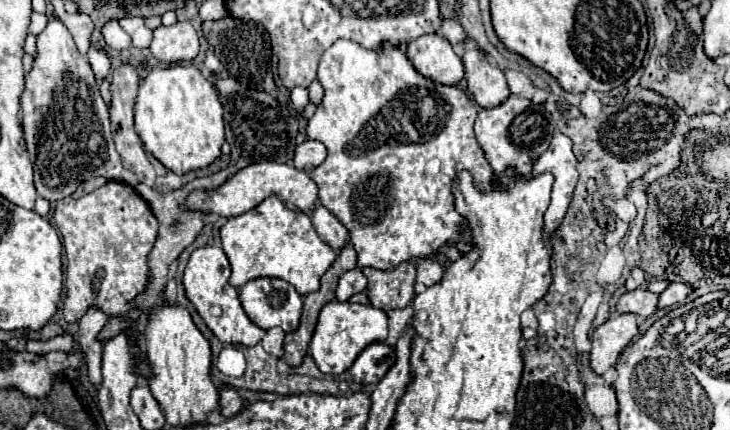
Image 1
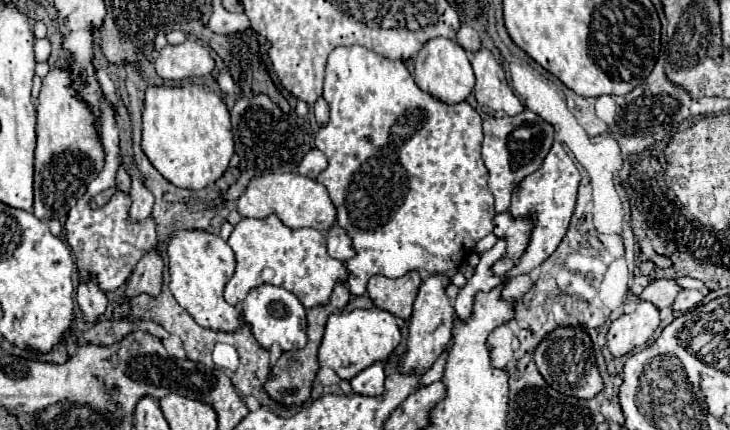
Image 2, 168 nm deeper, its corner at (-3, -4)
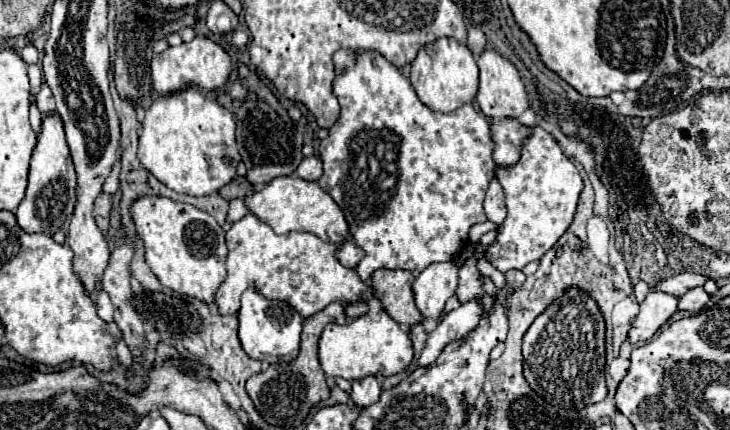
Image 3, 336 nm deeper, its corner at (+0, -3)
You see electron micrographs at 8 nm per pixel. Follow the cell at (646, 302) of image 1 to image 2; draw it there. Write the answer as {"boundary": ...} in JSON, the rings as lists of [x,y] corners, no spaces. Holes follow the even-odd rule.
{"boundary":[[[657,279],[643,289],[639,299],[653,303],[657,309],[665,309],[665,307],[671,307],[671,303],[679,291],[681,291],[681,287],[673,279]]]}

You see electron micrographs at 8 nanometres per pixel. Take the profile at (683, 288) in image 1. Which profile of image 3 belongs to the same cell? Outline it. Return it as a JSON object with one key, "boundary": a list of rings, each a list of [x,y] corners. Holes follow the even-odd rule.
{"boundary":[[[694,288],[690,292],[686,292],[682,298],[680,298],[680,304],[678,308],[680,310],[686,310],[686,312],[692,312],[692,314],[698,314],[700,310],[704,310],[710,302],[710,296],[704,288]]]}

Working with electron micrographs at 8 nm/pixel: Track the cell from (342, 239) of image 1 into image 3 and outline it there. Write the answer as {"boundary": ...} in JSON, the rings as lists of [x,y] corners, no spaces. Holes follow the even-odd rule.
{"boundary":[[[346,240],[346,242],[338,248],[336,256],[338,256],[338,260],[342,262],[342,266],[346,266],[346,268],[356,268],[358,262],[364,258],[364,250],[358,248],[352,240]]]}

